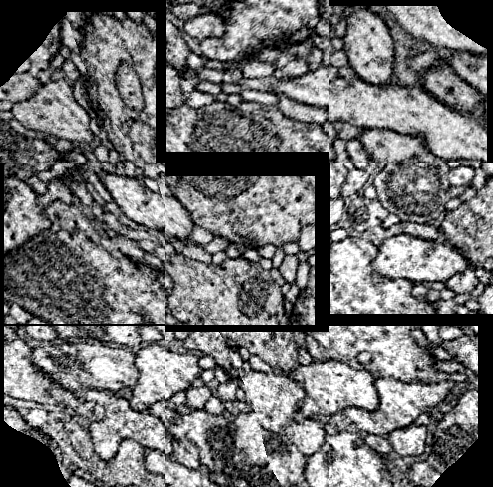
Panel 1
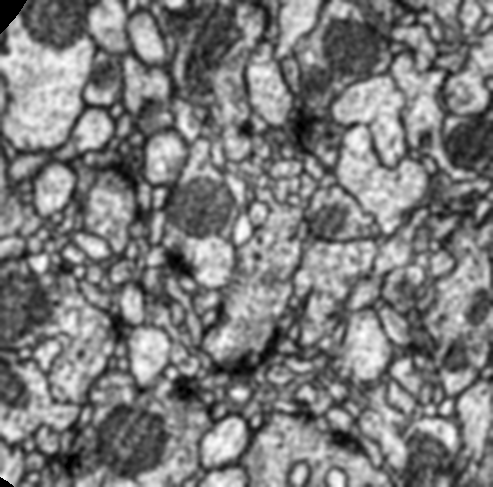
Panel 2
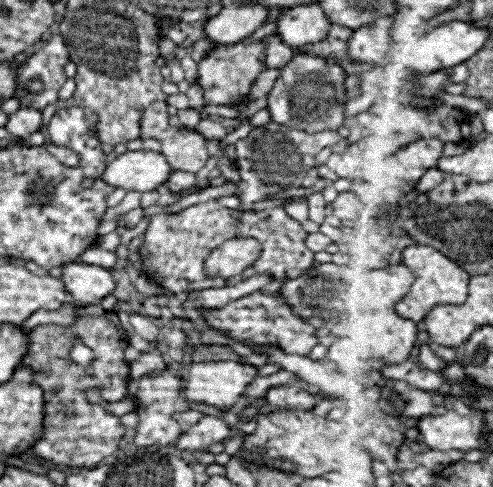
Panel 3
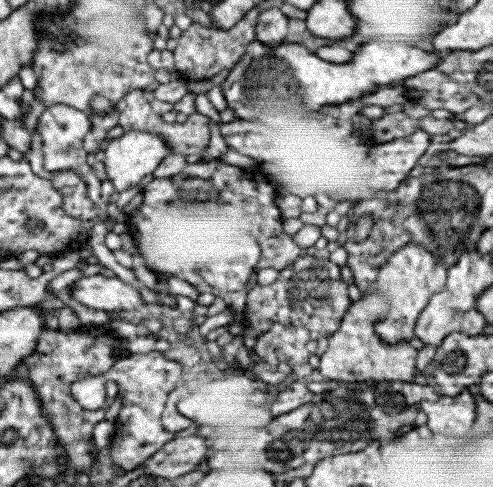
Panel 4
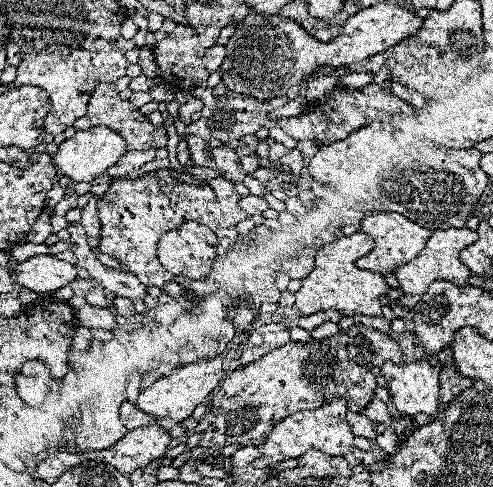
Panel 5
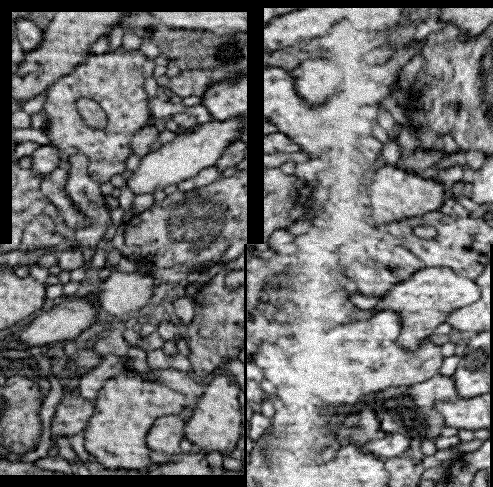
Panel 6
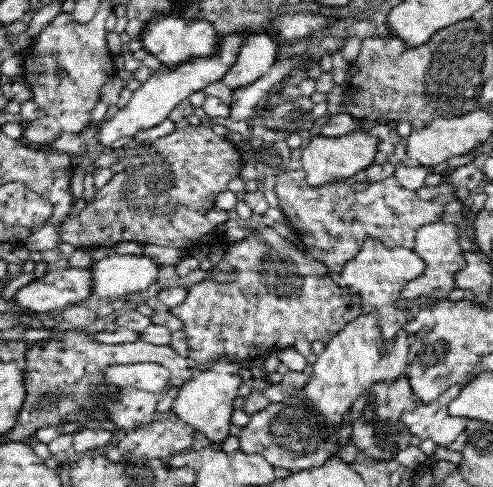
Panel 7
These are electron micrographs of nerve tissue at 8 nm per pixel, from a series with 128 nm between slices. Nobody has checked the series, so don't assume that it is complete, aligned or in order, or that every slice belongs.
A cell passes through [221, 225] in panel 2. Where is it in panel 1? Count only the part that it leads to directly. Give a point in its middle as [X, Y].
[357, 156]

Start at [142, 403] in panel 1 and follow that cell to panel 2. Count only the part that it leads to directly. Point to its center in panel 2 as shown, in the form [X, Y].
[365, 353]

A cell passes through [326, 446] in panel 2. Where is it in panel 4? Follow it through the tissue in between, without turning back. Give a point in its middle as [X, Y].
[61, 359]

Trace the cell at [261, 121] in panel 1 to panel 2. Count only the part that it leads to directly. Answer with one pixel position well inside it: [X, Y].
[247, 330]

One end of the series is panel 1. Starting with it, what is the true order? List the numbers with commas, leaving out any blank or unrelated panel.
1, 7, 6, 4, 5, 3, 2

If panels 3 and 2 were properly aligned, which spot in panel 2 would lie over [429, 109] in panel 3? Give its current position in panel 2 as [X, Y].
[225, 37]

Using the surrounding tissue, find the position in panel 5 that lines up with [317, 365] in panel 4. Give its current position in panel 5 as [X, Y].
[291, 308]

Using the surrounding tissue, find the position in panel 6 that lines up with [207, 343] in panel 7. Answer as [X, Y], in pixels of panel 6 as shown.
[212, 359]

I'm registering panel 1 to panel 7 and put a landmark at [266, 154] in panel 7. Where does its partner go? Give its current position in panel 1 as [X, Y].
[360, 211]

